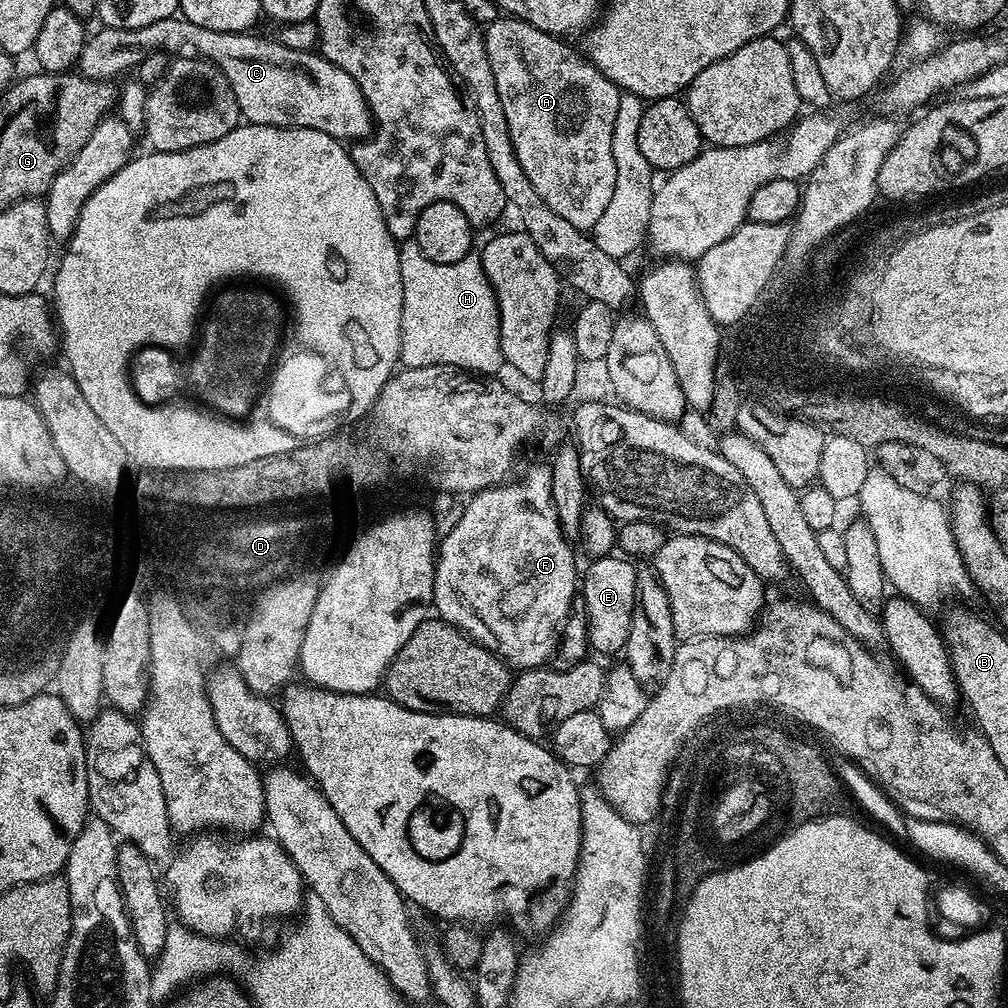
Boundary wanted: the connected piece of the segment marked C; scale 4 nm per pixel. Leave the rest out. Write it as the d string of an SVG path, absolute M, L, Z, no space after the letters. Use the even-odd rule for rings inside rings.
M171 16L170 18L162 18L158 22L150 22L150 26L142 26L141 28L110 28L107 26L100 26L100 27L97 27L97 29L98 29L97 32L94 33L93 36L91 33L91 35L89 35L87 37L87 39L85 39L84 49L82 50L82 54L80 55L80 58L78 61L79 75L84 76L88 80L106 80L109 82L115 81L117 79L115 76L121 75L120 77L123 77L125 74L128 74L128 73L123 74L123 72L128 72L131 70L131 68L132 68L132 71L139 69L140 63L143 60L145 60L146 57L149 56L152 52L164 52L165 54L168 55L169 58L179 58L182 56L195 56L199 59L210 61L210 63L213 64L215 68L217 68L218 70L222 70L222 74L226 78L226 82L230 82L230 90L234 90L234 98L236 99L236 101L238 102L238 106L240 107L241 117L243 117L243 119L245 121L247 121L247 123L261 124L262 126L278 126L279 128L305 128L306 130L322 130L322 134L330 134L330 138L334 138L335 140L338 140L341 142L359 142L359 141L368 139L368 137L371 136L371 134L372 134L372 129L374 127L374 121L372 119L372 111L368 109L368 103L366 102L364 95L362 94L358 84L356 82L354 82L354 80L352 78L350 78L350 74L346 74L346 70L342 70L341 68L335 68L335 66L333 66L333 64L331 64L331 62L329 62L329 60L325 60L323 56L317 54L315 51L303 52L302 50L290 50L290 46L282 46L280 44L279 39L272 38L272 40L267 40L267 38L264 36L252 36L253 33L251 31L223 32L222 30L206 30L206 26L198 26L194 22L190 22L189 20L186 20L183 18L177 18L176 16Z

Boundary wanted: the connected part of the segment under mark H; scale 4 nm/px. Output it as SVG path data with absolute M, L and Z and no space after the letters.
M415 239L399 245L402 270L402 342L400 364L405 368L431 364L449 364L472 374L496 374L504 364L500 353L500 315L496 305L496 291L484 273L479 255L463 256L458 262L435 264L422 254Z

